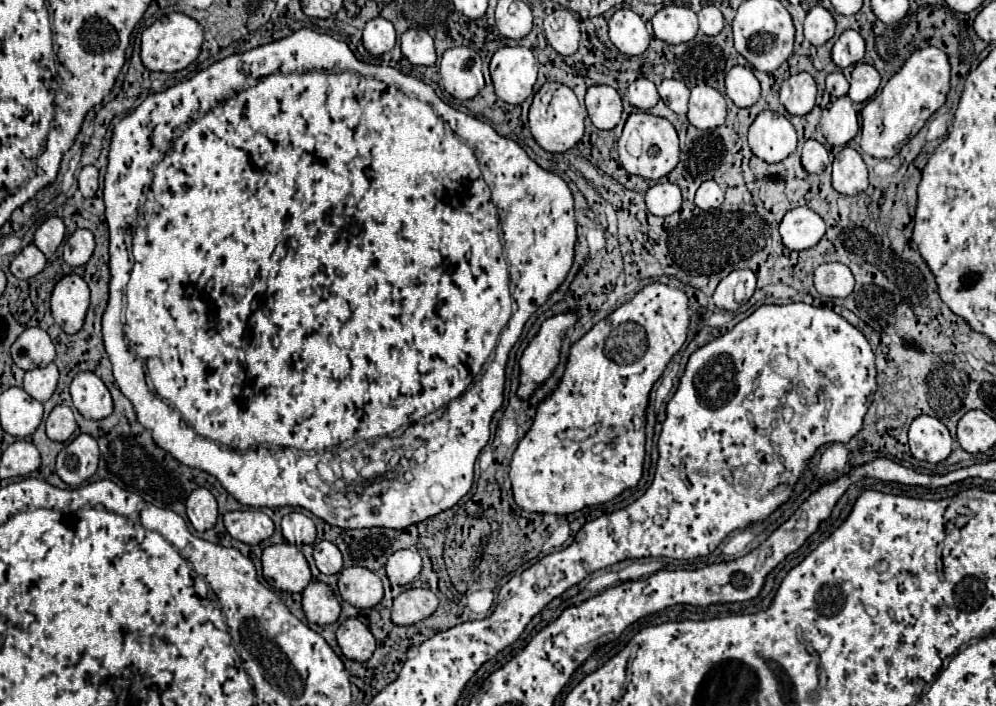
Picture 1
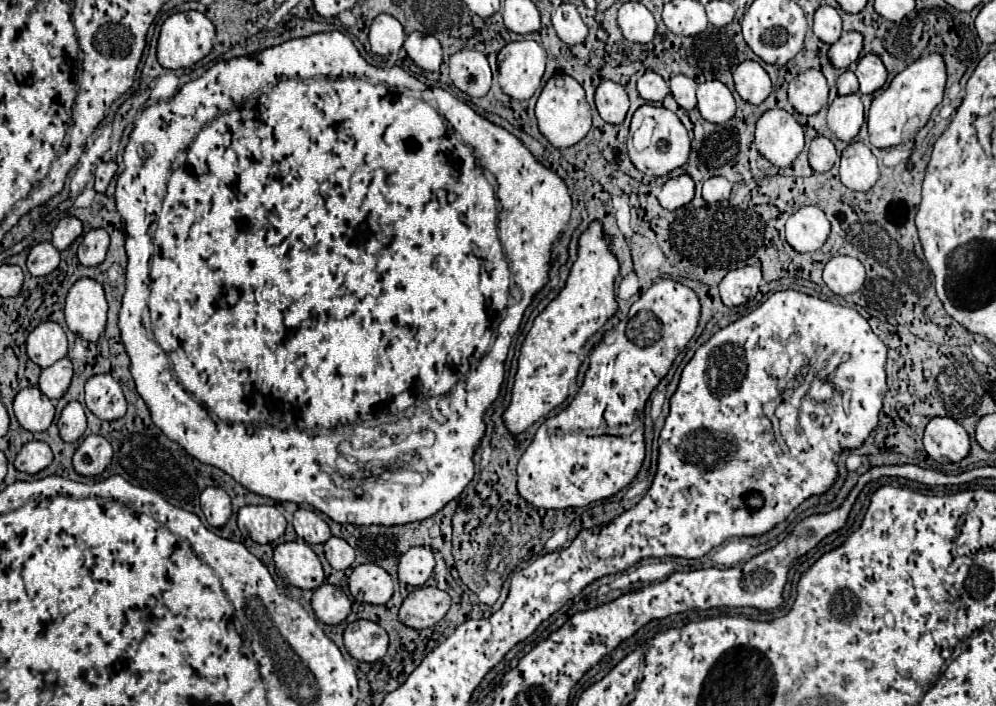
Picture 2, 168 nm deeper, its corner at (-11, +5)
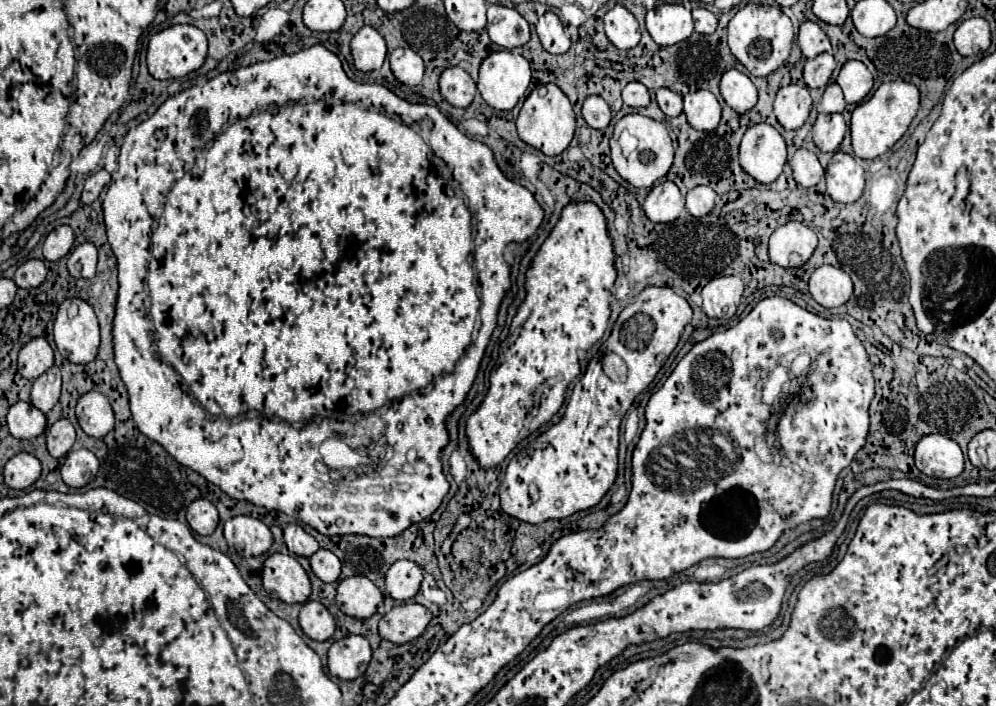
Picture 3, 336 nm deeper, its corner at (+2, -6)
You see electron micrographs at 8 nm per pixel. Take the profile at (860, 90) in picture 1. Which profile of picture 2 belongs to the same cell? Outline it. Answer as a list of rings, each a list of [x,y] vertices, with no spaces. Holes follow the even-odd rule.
[[[865,54],[857,66],[855,66],[855,76],[859,78],[861,84],[861,92],[863,94],[873,94],[875,90],[879,90],[885,80],[887,80],[887,70],[881,62],[879,56],[875,54]]]

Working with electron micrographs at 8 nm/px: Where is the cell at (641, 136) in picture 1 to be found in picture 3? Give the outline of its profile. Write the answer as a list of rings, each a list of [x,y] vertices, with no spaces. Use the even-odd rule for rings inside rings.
[[[632,113],[624,115],[614,129],[614,135],[610,139],[612,149],[612,163],[622,179],[626,179],[632,187],[646,187],[650,189],[656,181],[660,181],[672,167],[674,159],[674,147],[672,139],[664,127],[664,123],[658,123],[650,117]]]

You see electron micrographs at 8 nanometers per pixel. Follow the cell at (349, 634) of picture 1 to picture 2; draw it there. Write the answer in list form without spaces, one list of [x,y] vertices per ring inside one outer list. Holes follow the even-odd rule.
[[[369,620],[351,622],[343,632],[345,650],[359,662],[377,662],[385,656],[389,636],[387,632]]]

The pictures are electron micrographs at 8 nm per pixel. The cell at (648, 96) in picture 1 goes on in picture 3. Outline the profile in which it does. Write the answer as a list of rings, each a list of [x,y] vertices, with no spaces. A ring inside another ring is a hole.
[[[636,81],[634,83],[628,83],[624,87],[622,99],[624,99],[624,103],[628,107],[634,107],[634,109],[648,107],[650,105],[650,93],[648,93],[648,89],[642,83],[636,83]]]

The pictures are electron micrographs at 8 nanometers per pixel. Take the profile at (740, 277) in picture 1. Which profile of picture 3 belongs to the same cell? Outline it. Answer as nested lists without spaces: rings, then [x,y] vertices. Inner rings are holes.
[[[718,277],[712,279],[702,289],[704,305],[708,317],[732,317],[740,305],[744,293],[744,283],[740,277]]]

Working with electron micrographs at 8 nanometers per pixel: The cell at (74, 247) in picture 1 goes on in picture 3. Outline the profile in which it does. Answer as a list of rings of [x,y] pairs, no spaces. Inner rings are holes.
[[[82,243],[68,255],[68,273],[72,277],[90,279],[96,275],[96,261],[98,261],[96,247],[92,243]]]

